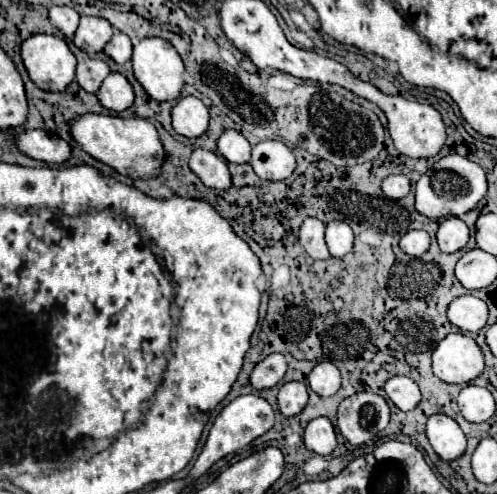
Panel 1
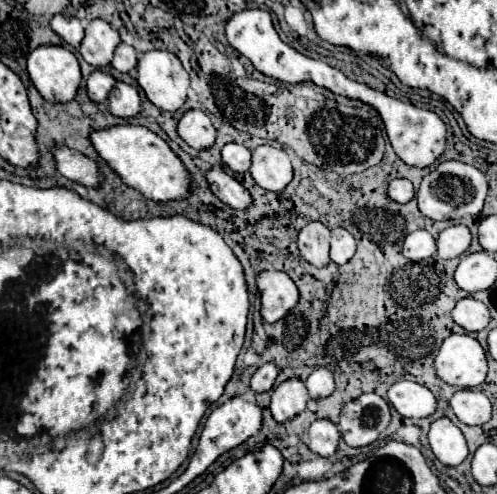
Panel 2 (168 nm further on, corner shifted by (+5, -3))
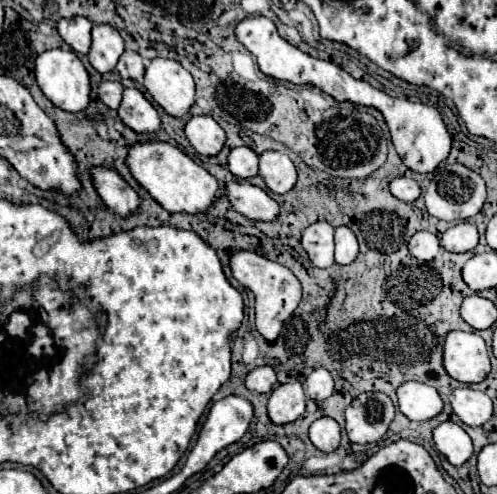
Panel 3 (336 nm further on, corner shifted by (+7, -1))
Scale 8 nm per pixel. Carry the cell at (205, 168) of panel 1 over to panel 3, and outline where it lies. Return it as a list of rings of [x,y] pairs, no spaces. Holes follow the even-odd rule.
[[[235,180],[225,184],[225,194],[231,206],[251,218],[251,220],[275,220],[277,218],[277,204],[263,192],[261,188],[249,184],[247,180]]]

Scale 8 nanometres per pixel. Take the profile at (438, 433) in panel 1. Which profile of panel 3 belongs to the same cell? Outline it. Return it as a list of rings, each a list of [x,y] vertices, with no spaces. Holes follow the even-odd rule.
[[[447,420],[447,422],[441,422],[435,430],[433,430],[433,442],[437,446],[437,450],[453,464],[453,466],[461,466],[465,464],[471,454],[473,454],[473,444],[471,444],[471,438],[467,436],[467,432]]]

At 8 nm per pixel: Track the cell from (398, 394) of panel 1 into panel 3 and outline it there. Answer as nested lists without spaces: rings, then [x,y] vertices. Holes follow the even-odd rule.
[[[403,382],[397,388],[399,410],[409,420],[431,420],[443,410],[443,400],[433,386],[421,382]]]

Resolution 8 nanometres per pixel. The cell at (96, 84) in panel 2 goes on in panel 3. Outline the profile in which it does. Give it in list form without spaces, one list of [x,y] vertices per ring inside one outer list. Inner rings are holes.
[[[101,80],[97,86],[97,94],[99,98],[109,106],[109,108],[117,108],[121,102],[121,92],[123,86],[121,82],[113,82],[113,80]]]

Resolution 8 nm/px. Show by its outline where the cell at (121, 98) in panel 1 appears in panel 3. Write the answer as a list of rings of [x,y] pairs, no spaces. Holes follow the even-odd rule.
[[[137,88],[123,90],[123,100],[121,100],[117,112],[119,112],[119,118],[139,134],[157,132],[161,128],[157,110]]]

